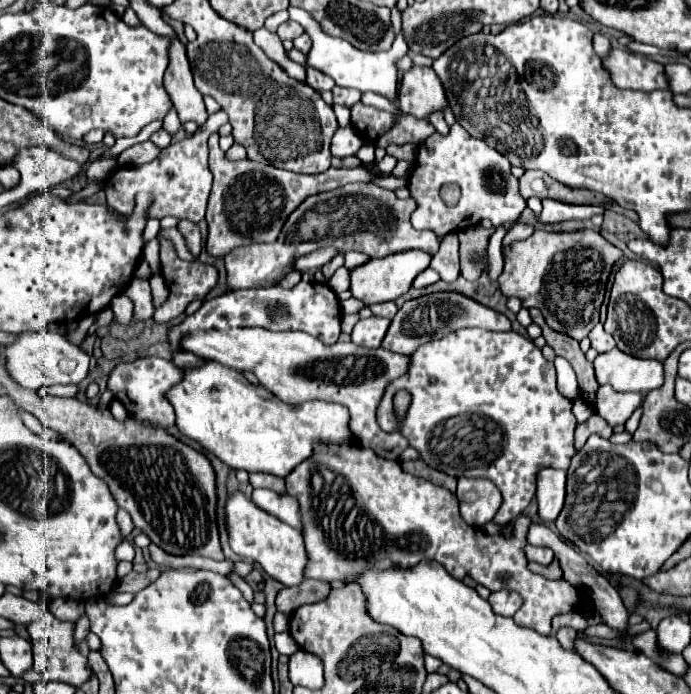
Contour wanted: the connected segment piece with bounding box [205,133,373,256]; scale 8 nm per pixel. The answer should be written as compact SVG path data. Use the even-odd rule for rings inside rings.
M214 133L208 139L208 166L213 174L213 188L209 196L209 206L207 206L207 252L211 256L225 256L235 248L241 246L251 246L251 244L271 244L277 240L285 220L289 214L309 196L333 190L337 186L345 186L349 182L371 182L373 174L367 172L367 168L357 166L357 168L329 168L321 174L295 174L287 172L281 168L275 168L271 164L261 164L253 160L239 160L239 162L229 162L225 154L219 148L219 134Z

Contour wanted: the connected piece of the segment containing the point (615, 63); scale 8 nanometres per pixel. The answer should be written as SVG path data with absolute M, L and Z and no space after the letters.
M613 48L613 52L603 58L617 88L653 92L669 90L669 80L665 68L647 56L635 54L627 48Z

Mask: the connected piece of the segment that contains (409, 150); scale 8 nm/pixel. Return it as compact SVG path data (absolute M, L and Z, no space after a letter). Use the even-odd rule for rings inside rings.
M389 146L387 148L387 154L395 156L397 160L407 160L407 162L415 162L415 156L417 156L417 148L415 146Z

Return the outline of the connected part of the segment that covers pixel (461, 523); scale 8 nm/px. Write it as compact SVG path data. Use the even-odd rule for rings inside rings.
M353 444L353 446L317 446L315 450L315 456L301 462L301 466L297 466L287 478L287 494L293 496L297 502L299 502L299 510L301 510L301 526L303 526L303 538L305 538L305 548L307 548L307 554L309 554L309 566L305 570L307 578L317 578L317 580L325 580L325 582L333 582L333 580L343 580L343 582L353 582L359 574L363 574L365 570L389 570L393 566L397 568L413 568L415 564L419 564L421 560L435 560L439 564L445 566L445 570L455 576L455 578L463 578L465 574L471 576L477 584L483 584L485 588L489 590L509 590L509 592L517 592L521 598L523 598L523 606L517 610L517 614L513 616L513 620L519 624L519 626L527 626L539 634L549 634L551 632L551 618L555 614L563 614L563 612L569 612L577 606L583 606L583 598L581 598L581 590L571 586L565 578L559 578L559 580L547 580L543 576L537 576L533 574L529 568L527 568L527 558L525 558L525 552L523 548L527 546L527 530L529 530L529 518L527 516L519 516L519 520L515 520L515 526L513 526L513 532L511 536L489 536L485 534L481 528L471 528L469 524L465 524L465 520L461 518L459 514L459 500L457 496L443 488L443 486L435 486L423 478L417 478L417 476L411 476L407 472L401 470L399 462L393 462L393 460L385 460L385 458L377 458L377 454L373 454L373 450L365 450L361 448L359 444ZM319 466L331 470L333 474L319 474ZM355 506L359 506L359 510L363 514L355 514Z

